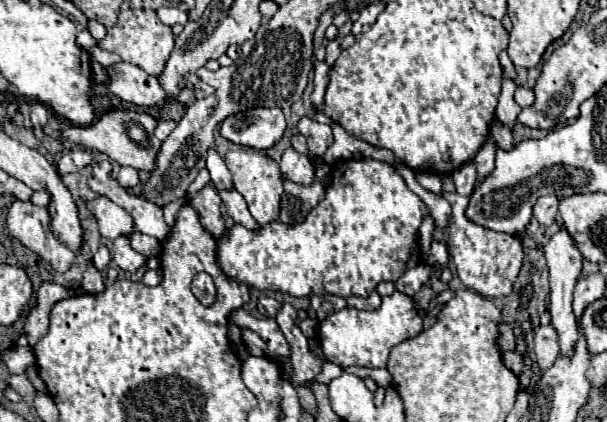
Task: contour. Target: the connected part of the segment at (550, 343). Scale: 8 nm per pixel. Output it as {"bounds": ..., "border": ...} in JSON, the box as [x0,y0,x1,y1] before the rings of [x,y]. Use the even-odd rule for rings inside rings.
{"bounds":[533,324,559,370],"border":[[[551,324],[539,326],[533,332],[533,352],[537,356],[537,366],[541,370],[547,370],[553,366],[553,362],[559,356],[559,342],[557,342],[557,332],[553,330]]]}

